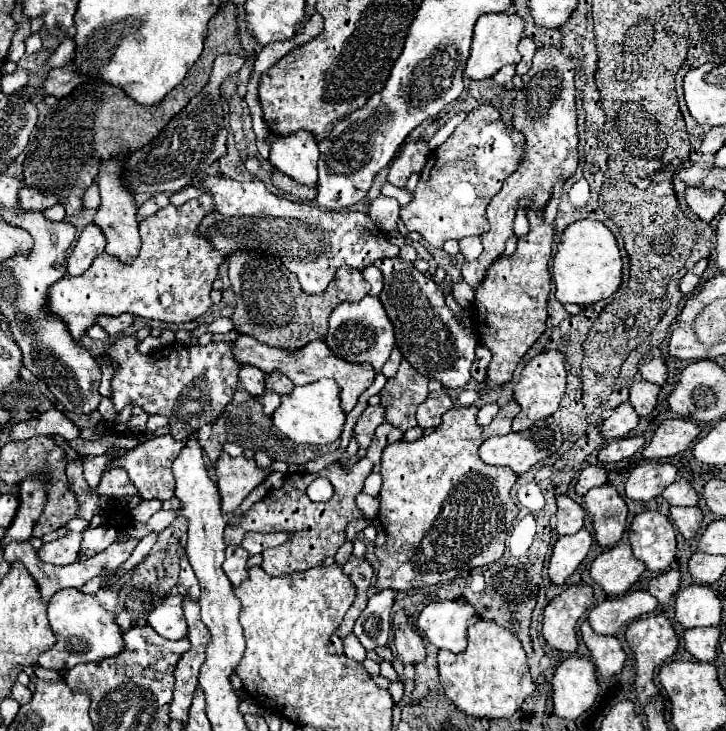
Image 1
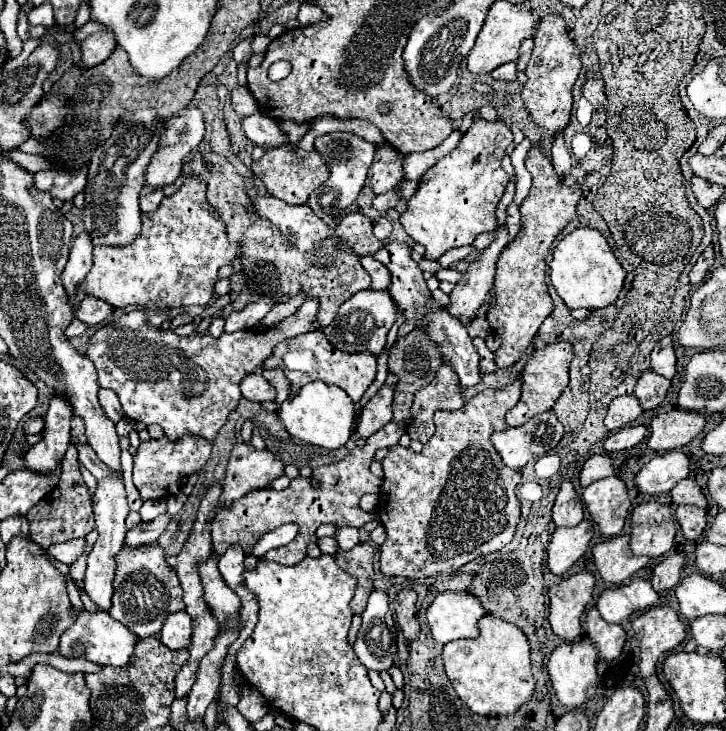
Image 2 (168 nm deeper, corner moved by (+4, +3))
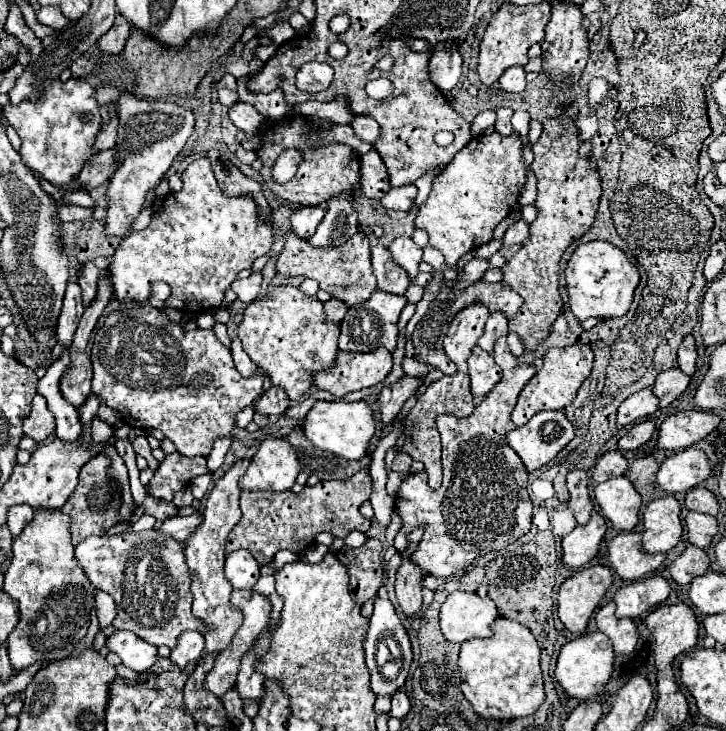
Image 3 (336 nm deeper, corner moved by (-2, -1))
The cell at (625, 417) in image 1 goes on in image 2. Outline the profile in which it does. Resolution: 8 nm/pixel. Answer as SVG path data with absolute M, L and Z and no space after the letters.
M634 394L628 396L618 396L610 402L608 414L606 414L606 428L608 430L620 430L634 422L642 414L642 406Z

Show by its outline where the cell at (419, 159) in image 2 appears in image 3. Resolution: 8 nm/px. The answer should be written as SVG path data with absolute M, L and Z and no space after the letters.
M404 184L404 186L392 188L380 202L386 210L410 210L414 198L416 198L416 186Z

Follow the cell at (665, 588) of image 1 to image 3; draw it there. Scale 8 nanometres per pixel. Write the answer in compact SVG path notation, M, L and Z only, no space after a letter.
M688 546L672 564L670 576L676 584L690 584L696 576L702 576L708 570L708 554L698 546Z

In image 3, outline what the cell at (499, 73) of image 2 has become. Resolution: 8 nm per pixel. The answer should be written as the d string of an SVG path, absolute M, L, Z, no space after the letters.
M512 66L508 68L502 76L500 76L500 86L506 90L506 92L522 92L526 88L526 74L524 74L524 68L520 66Z

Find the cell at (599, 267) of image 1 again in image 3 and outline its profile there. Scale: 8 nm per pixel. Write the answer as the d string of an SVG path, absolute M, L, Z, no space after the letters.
M586 242L580 244L564 270L566 278L566 294L570 300L572 314L582 322L590 316L596 318L612 318L624 316L630 310L632 294L640 282L640 274L636 266L626 258L626 254L610 246L608 242Z

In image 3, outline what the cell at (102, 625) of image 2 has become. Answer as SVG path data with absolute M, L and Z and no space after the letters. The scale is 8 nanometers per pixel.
M114 630L114 634L106 638L106 646L110 652L120 656L124 666L134 672L148 670L158 656L158 648L146 644L142 638L130 634L128 630Z

